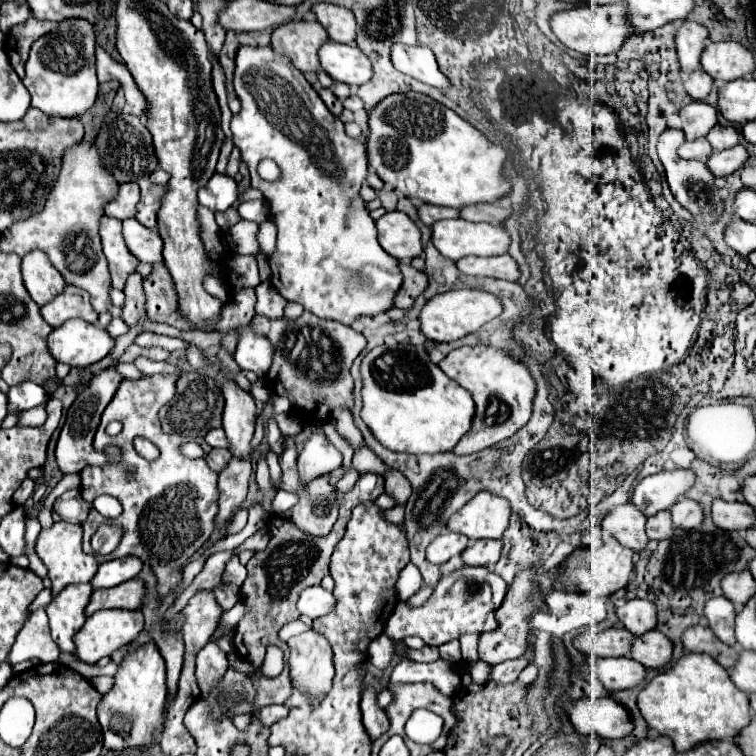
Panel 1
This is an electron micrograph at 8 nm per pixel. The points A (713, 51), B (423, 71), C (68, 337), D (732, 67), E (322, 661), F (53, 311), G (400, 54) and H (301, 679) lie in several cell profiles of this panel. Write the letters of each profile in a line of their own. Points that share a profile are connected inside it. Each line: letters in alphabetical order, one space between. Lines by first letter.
A D
B G
C
E H
F

